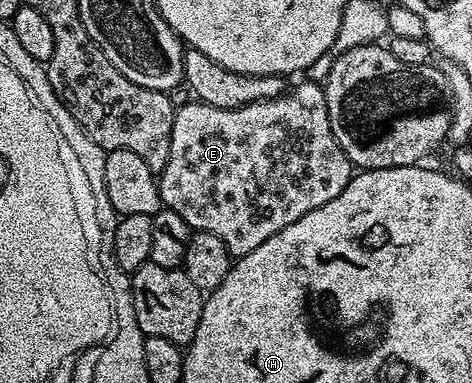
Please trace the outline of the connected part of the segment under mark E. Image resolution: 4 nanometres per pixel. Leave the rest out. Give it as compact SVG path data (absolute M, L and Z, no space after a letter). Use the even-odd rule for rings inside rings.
M318 82L305 83L298 84L295 88L293 85L281 96L271 100L252 102L239 108L217 108L201 102L189 102L190 104L184 105L183 108L181 105L174 113L172 146L168 150L168 166L164 166L164 170L158 176L160 198L163 205L172 209L176 214L180 214L180 218L184 218L184 222L188 222L188 226L194 232L216 234L216 238L220 238L220 242L224 242L224 246L228 246L231 257L248 255L252 250L256 250L256 246L260 246L260 242L268 242L268 238L272 238L272 234L284 230L284 226L292 226L292 222L304 218L304 214L308 214L308 210L316 210L316 206L324 206L324 202L332 202L332 198L336 198L336 194L340 194L340 190L344 190L344 186L348 186L352 175L352 165L344 154L344 150L340 150L340 142L336 142L336 138L332 134L332 122L328 118L328 106L326 105L326 89Z

